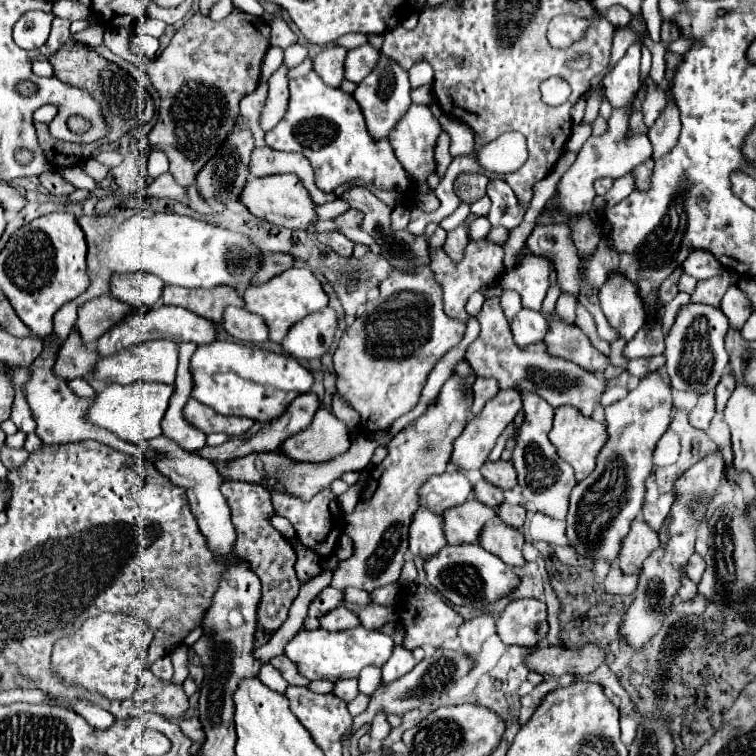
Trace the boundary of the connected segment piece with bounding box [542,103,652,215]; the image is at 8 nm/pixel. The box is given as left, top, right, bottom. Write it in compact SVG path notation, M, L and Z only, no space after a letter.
M632 103L626 105L624 109L614 109L610 119L608 119L608 129L604 135L594 137L590 135L588 141L582 145L578 159L572 163L572 167L562 175L562 179L556 185L556 201L552 207L544 209L542 213L548 211L562 211L568 215L574 215L574 211L590 211L592 209L592 199L594 199L594 181L600 177L612 177L618 179L626 173L630 173L638 163L646 161L652 157L652 145L650 139L642 133L630 133L630 119L632 113Z

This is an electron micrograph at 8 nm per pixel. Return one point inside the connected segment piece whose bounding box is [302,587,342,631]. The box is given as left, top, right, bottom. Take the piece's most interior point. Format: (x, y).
(330, 598)

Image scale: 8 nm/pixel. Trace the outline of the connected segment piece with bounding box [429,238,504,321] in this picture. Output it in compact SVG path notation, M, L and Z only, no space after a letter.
M486 238L469 241L464 249L462 261L458 261L458 263L454 263L442 248L432 251L430 254L429 267L432 269L436 281L438 281L440 287L442 287L442 293L444 293L444 311L446 311L450 317L460 317L460 319L466 321L466 319L468 319L468 313L464 311L464 305L466 305L468 297L470 297L474 291L478 291L482 285L494 283L494 281L502 276L504 272L503 258L503 247L488 241Z

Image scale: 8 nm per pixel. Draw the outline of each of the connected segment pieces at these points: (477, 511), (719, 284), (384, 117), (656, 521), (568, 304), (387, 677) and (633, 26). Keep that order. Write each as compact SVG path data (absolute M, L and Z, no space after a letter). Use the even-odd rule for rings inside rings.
M474 497L454 507L452 511L444 511L444 531L448 535L450 545L464 545L464 543L476 543L482 527L496 517L496 511L490 507L484 507Z
M722 273L718 277L708 279L708 281L698 281L696 291L692 295L692 301L718 307L720 305L720 295L724 295L724 291L735 281L740 281L739 275L735 273Z
M380 51L378 63L372 69L372 73L358 83L356 91L354 91L354 99L360 103L362 113L366 117L366 125L372 137L384 137L390 133L390 129L396 125L396 121L404 115L404 111L408 111L408 107L412 105L410 101L410 81L408 81L408 73L398 65L398 61L386 57Z
M666 493L666 495L660 495L658 501L654 501L654 503L644 503L642 517L654 531L658 531L660 523L664 523L664 519L668 517L672 499L676 499L676 493Z
M562 293L558 297L558 303L556 303L556 313L564 319L564 321L574 321L574 311L576 311L576 305L578 305L578 295L568 295L568 293Z
M396 645L390 661L382 667L382 683L390 683L398 679L400 675L408 673L416 665L416 659L412 651L408 651L404 645Z
M632 19L628 27L616 28L613 34L614 41L612 41L612 53L610 53L608 69L612 69L616 65L616 59L622 57L632 43L640 43L638 35L644 35L644 33L646 33L646 25L642 25L640 19Z

